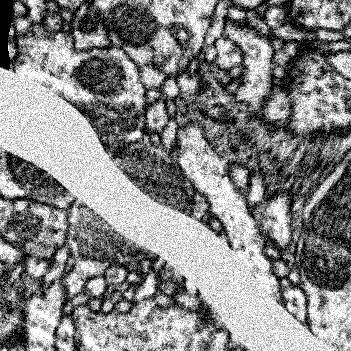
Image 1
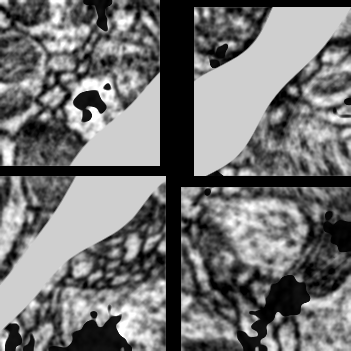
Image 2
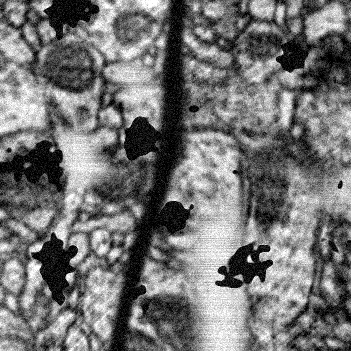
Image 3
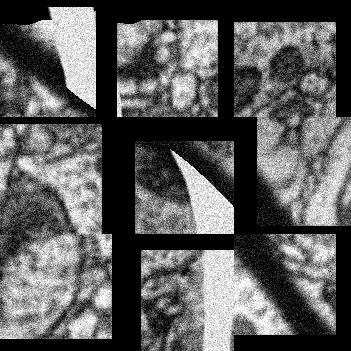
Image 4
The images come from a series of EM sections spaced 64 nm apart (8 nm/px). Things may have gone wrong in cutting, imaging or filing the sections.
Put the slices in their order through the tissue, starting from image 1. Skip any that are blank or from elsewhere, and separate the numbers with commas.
1, 2, 3, 4

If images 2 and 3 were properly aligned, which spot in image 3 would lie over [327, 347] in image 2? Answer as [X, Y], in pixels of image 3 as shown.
[268, 300]

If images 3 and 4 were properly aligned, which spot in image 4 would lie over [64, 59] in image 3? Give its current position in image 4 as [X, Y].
[298, 115]

